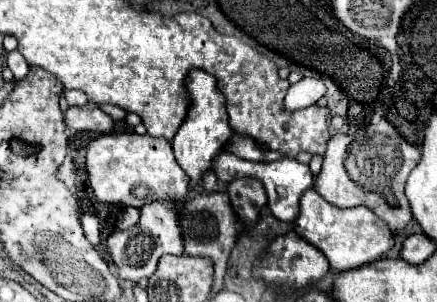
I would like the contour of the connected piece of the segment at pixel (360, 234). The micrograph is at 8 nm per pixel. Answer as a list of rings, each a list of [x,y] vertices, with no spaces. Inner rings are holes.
[[[313,188],[305,190],[299,200],[299,214],[297,220],[293,220],[293,230],[309,244],[319,248],[335,270],[359,268],[367,262],[377,260],[393,246],[393,234],[389,234],[385,222],[381,222],[369,208],[337,208],[327,200],[321,200],[321,196],[317,196]]]

